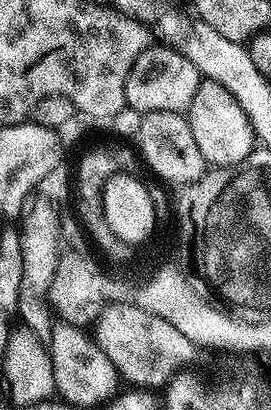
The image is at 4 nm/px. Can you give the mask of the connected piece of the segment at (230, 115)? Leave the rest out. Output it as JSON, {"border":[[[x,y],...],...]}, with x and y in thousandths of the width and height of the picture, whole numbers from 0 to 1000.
{"border":[[[745,198],[734,224],[720,224],[720,244],[705,244],[690,285],[720,351],[775,407],[882,400],[882,390],[897,390],[941,361],[941,329],[934,307],[911,293],[911,273],[897,273],[897,263],[882,263],[882,244],[867,244],[867,234],[852,234],[852,224],[808,205]]]}

